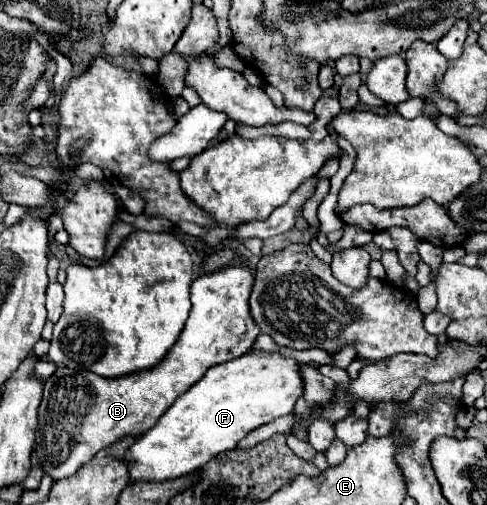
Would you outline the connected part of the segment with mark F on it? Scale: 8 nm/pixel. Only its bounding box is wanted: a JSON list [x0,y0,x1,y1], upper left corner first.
[127,348,305,480]

